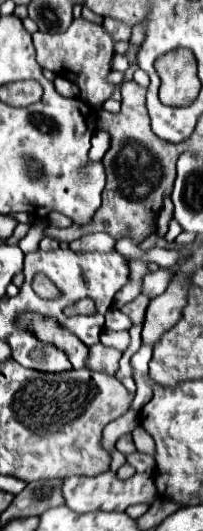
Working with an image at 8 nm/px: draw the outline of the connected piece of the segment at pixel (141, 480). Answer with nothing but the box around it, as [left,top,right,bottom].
[61,471,157,513]

